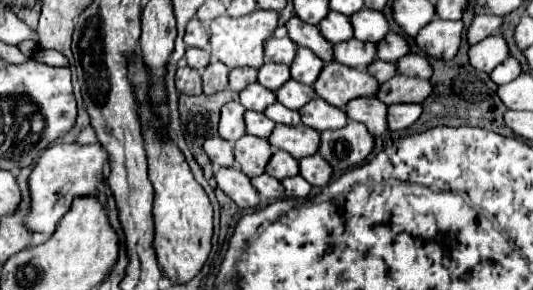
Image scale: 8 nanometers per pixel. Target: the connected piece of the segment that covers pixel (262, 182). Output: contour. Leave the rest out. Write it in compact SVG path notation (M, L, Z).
M261 174L261 176L251 178L251 184L255 186L255 190L257 190L263 198L273 198L273 200L285 198L283 184L281 184L277 178L271 178L269 174Z

